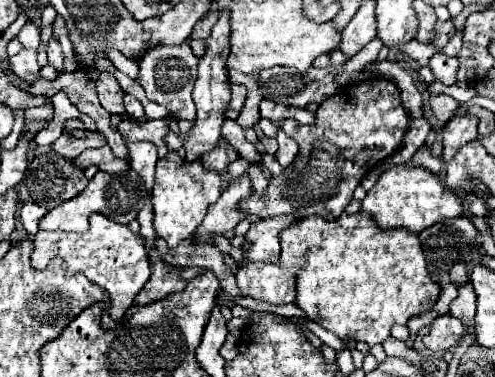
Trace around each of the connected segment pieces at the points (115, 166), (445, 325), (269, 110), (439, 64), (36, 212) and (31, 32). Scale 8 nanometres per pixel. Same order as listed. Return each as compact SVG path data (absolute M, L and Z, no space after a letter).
M103 145L99 149L87 149L87 151L83 151L75 159L75 163L81 169L87 169L89 165L95 165L101 171L107 171L107 173L121 173L121 171L127 171L129 169L129 163L125 159L115 157L111 153L111 147L109 145Z
M447 313L443 317L437 317L431 323L431 331L423 337L423 345L429 351L433 351L435 355L443 355L443 353L453 349L461 341L463 331L465 329L463 329L461 321Z
M263 99L261 101L261 117L273 121L273 123L279 123L281 119L284 119L284 113L287 105L282 103L275 103L271 99Z
M437 53L431 57L429 67L431 67L437 81L441 81L443 85L455 85L457 69L459 69L459 61L455 57L447 57L443 53Z
M25 203L21 207L21 221L23 221L23 227L27 233L35 235L39 231L39 221L47 215L47 209L41 207L41 205L35 205L35 203Z
M27 21L23 29L19 31L17 39L23 43L23 47L37 47L37 25L33 21Z

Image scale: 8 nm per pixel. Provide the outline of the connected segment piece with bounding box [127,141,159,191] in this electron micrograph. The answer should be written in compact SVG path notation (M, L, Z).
M141 141L141 143L127 143L131 167L143 177L147 191L153 187L153 175L155 175L155 163L157 163L157 147L153 143Z

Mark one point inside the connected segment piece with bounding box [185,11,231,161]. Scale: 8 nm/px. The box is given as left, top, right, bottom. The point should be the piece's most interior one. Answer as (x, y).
(211, 94)

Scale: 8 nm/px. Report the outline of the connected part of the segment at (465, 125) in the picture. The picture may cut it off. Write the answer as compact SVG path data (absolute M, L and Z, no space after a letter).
M473 115L453 117L443 129L443 161L451 161L453 155L463 147L467 141L477 137L479 119Z

